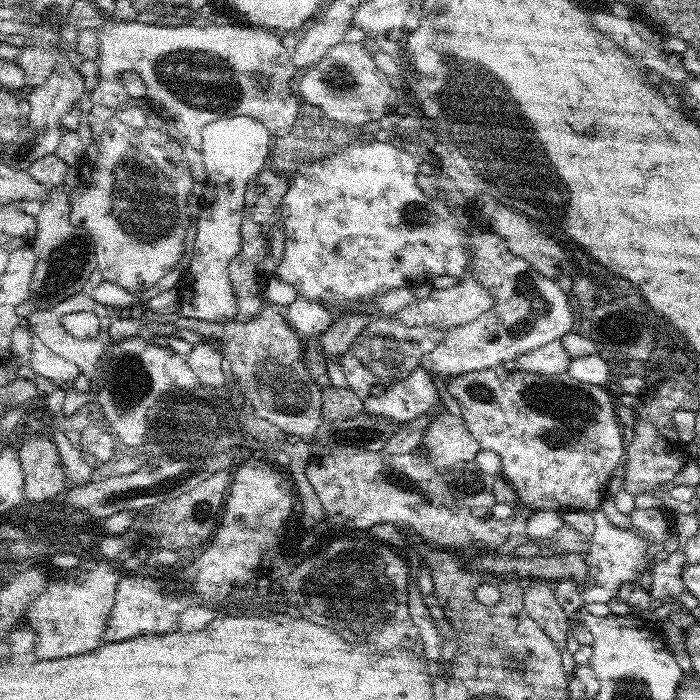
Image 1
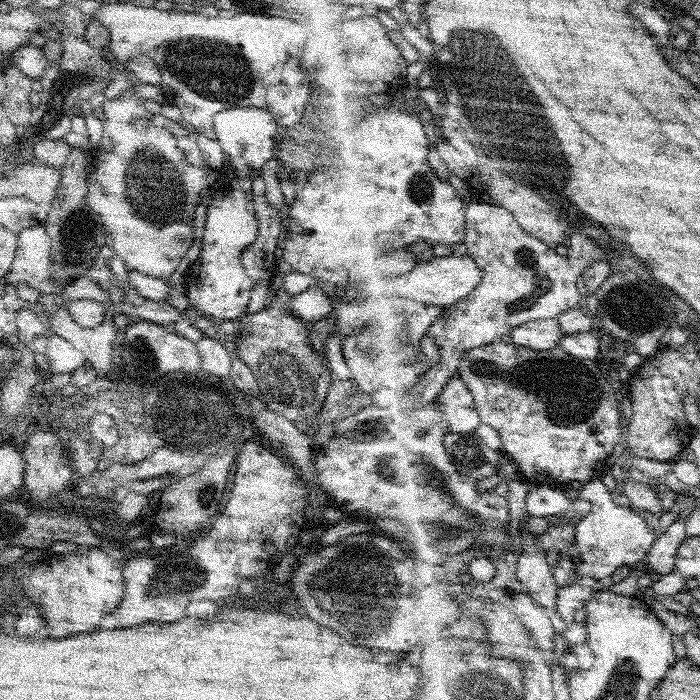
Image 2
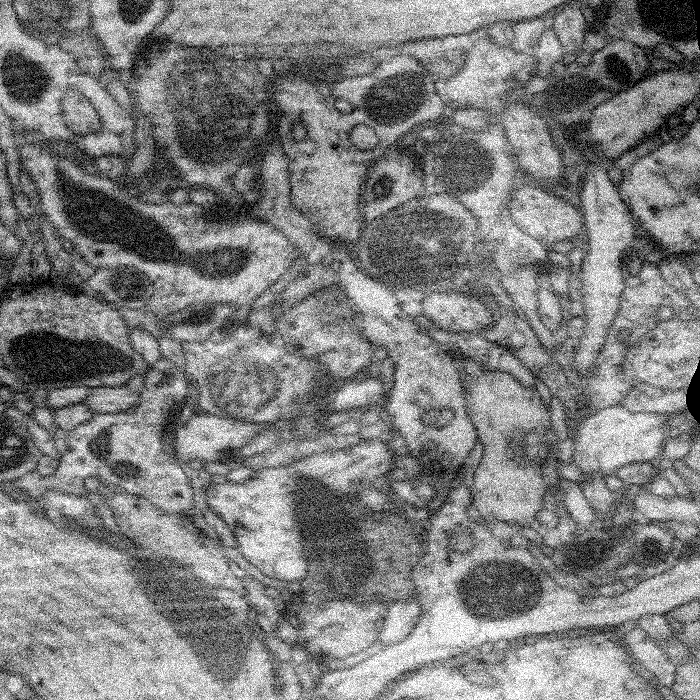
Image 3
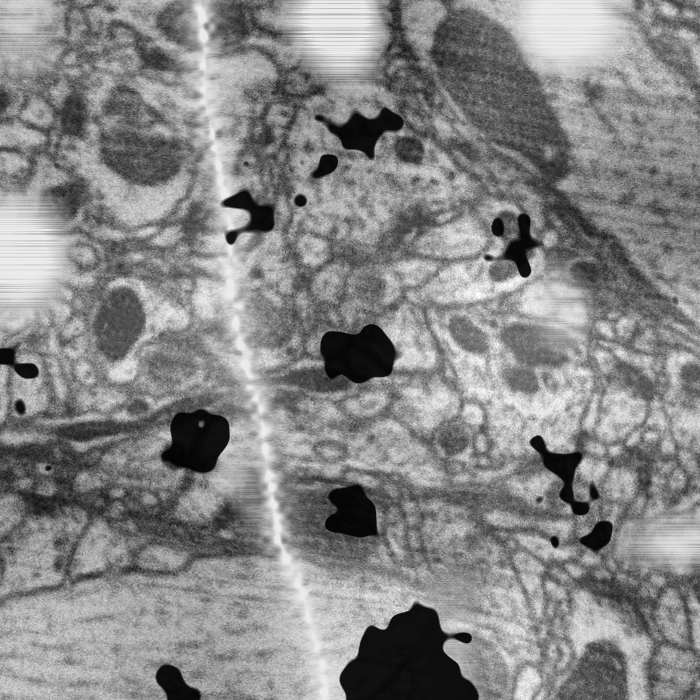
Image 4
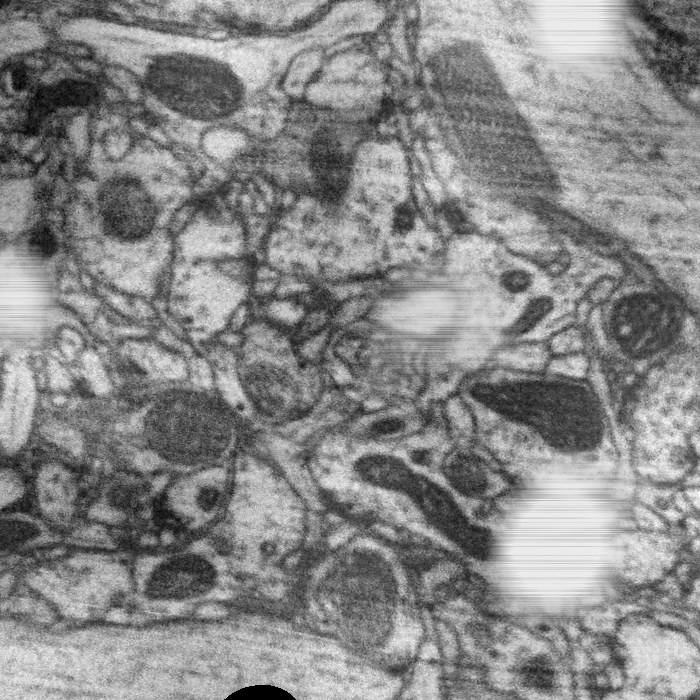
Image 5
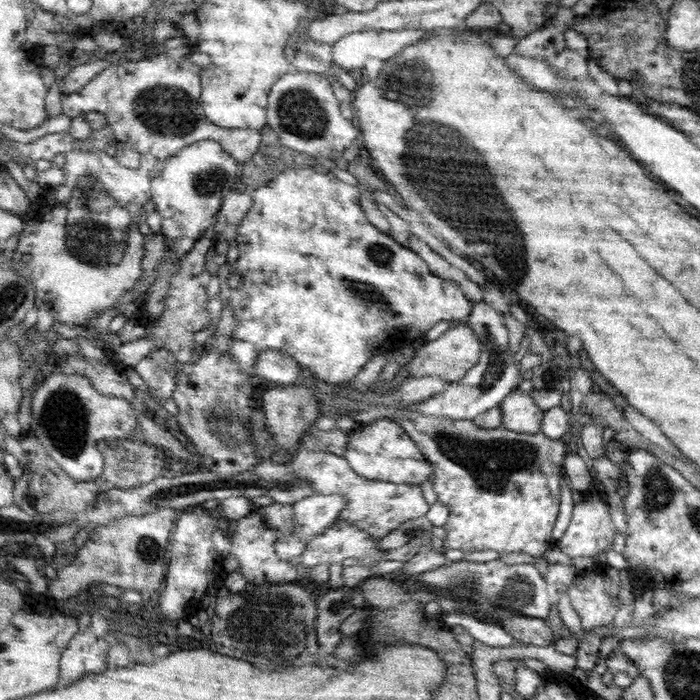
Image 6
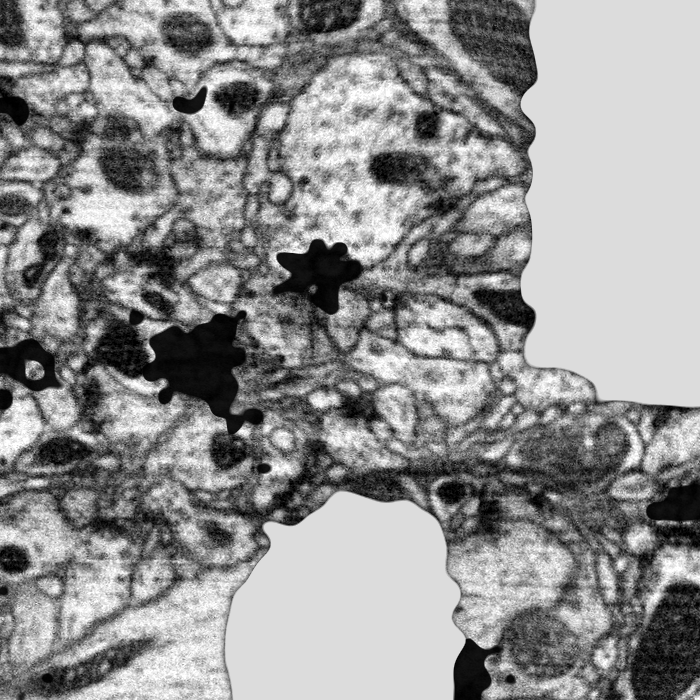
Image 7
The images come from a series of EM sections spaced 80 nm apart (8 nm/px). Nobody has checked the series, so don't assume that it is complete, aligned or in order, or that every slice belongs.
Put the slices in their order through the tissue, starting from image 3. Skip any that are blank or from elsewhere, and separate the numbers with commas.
3, 5, 2, 1, 4, 6, 7

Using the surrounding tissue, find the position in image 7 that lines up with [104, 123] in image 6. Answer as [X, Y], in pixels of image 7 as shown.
[124, 49]

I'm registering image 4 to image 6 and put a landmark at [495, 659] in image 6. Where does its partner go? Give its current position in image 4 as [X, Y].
[541, 571]

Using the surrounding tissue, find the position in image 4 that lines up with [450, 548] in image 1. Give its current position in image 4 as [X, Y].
[437, 499]

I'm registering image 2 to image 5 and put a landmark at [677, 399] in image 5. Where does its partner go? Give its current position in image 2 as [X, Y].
[679, 376]

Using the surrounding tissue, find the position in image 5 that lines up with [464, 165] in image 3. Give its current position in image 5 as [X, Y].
[127, 497]

